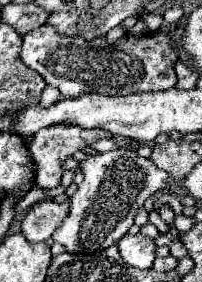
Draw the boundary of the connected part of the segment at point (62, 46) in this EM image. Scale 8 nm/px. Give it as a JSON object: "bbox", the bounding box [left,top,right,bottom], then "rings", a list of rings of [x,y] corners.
{"bbox":[20,24,178,98],"rings":[[[44,24],[24,36],[20,58],[28,68],[36,70],[46,84],[56,86],[64,98],[74,98],[90,88],[98,94],[132,94],[176,86],[174,64],[178,56],[170,38],[162,32],[140,38],[124,36],[118,42],[108,44],[104,36],[90,42],[78,36],[58,36],[52,26]]]}

